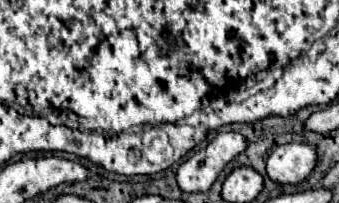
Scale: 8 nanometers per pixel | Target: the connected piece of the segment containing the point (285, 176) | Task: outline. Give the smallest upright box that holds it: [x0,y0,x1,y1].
[267,144,315,184]

